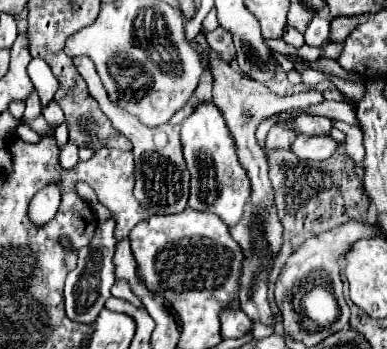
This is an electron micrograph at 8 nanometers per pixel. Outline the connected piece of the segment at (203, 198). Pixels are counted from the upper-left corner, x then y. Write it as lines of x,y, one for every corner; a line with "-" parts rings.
201,102
197,110
181,124
181,142
187,168
191,172
189,206
201,212
215,212
229,228
241,222
247,200
251,196
251,182
245,168
239,164
233,136
223,122
223,114
213,102

